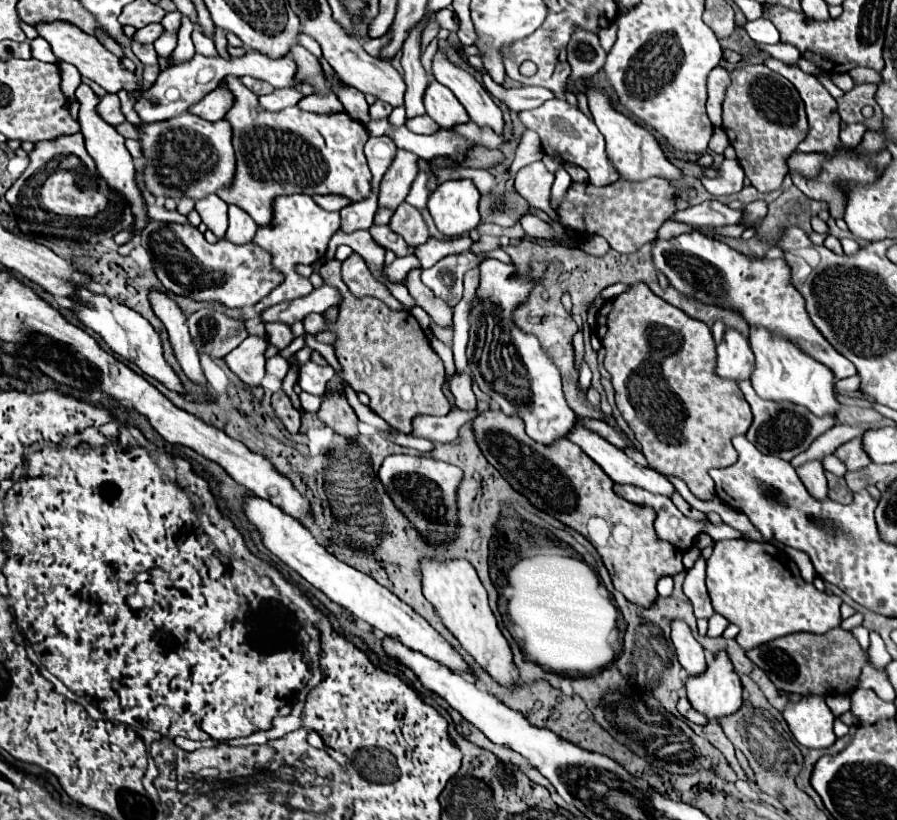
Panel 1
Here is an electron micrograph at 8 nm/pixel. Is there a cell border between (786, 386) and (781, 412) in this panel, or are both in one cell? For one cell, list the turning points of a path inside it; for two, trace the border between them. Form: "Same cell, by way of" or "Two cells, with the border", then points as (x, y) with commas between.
Two cells, with the border (750, 380), (753, 389), (755, 389), (760, 398), (767, 401), (791, 402), (796, 406), (804, 407), (804, 410), (809, 410), (813, 415), (821, 418)

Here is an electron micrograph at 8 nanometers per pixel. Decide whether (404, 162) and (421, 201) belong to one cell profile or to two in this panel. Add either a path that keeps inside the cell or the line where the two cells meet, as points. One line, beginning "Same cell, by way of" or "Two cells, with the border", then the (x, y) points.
Two cells, with the border (405, 202), (405, 199), (407, 198), (409, 191), (411, 190), (412, 184), (414, 183), (415, 177), (417, 177), (417, 175), (420, 172)

